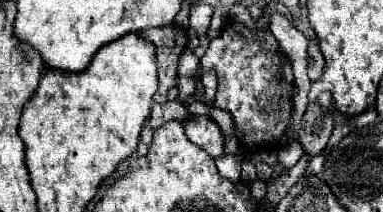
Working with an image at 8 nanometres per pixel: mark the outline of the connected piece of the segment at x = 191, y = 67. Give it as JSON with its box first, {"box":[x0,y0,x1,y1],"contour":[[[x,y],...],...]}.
{"box":[179,49,199,79],"contour":[[[185,49],[179,59],[179,75],[195,79],[197,71],[199,71],[199,57],[191,49]]]}

